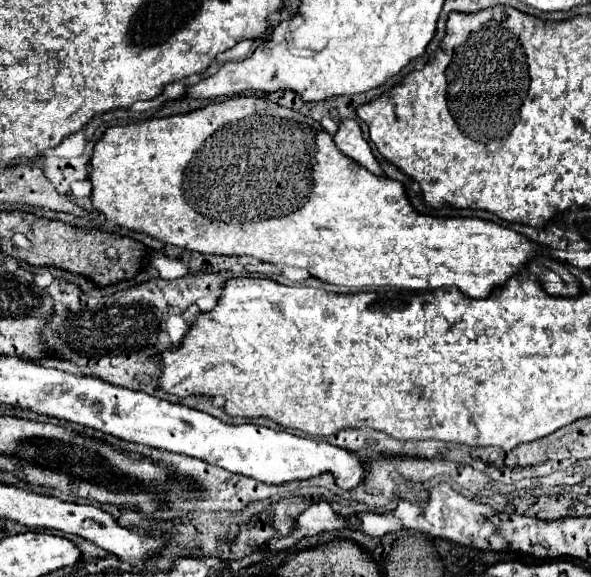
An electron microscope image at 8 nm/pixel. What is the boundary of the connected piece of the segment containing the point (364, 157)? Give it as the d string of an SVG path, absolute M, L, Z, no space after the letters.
M346 118L346 120L340 122L338 132L334 134L334 144L336 144L336 148L338 148L344 156L356 160L360 166L364 166L364 168L370 170L372 174L382 176L380 164L378 164L378 160L374 158L374 154L372 154L368 142L364 140L362 130L360 130L360 126L358 126L356 120Z

